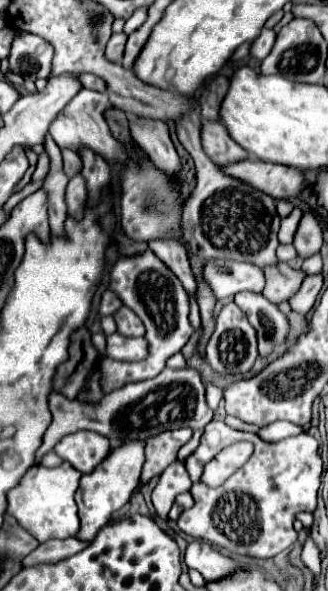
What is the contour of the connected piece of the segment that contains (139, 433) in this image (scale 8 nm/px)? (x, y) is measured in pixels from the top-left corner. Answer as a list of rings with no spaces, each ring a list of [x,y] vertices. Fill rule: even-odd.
[[[166,367],[158,377],[138,381],[138,383],[128,383],[120,389],[116,389],[110,395],[104,395],[102,401],[98,403],[84,403],[84,401],[70,401],[62,397],[60,393],[50,393],[48,397],[48,407],[52,411],[52,423],[48,431],[44,433],[42,445],[36,451],[36,465],[40,465],[42,457],[54,449],[54,445],[68,433],[74,433],[78,429],[88,429],[96,431],[108,439],[148,439],[152,435],[158,435],[166,429],[180,429],[180,427],[190,427],[194,431],[190,443],[184,445],[180,451],[180,459],[184,461],[190,453],[196,451],[200,437],[204,433],[206,423],[212,419],[212,409],[206,405],[204,399],[204,383],[200,379],[200,373],[196,369],[184,367],[184,369],[170,369]],[[148,395],[156,395],[156,399],[150,405],[136,405],[144,401]]]

